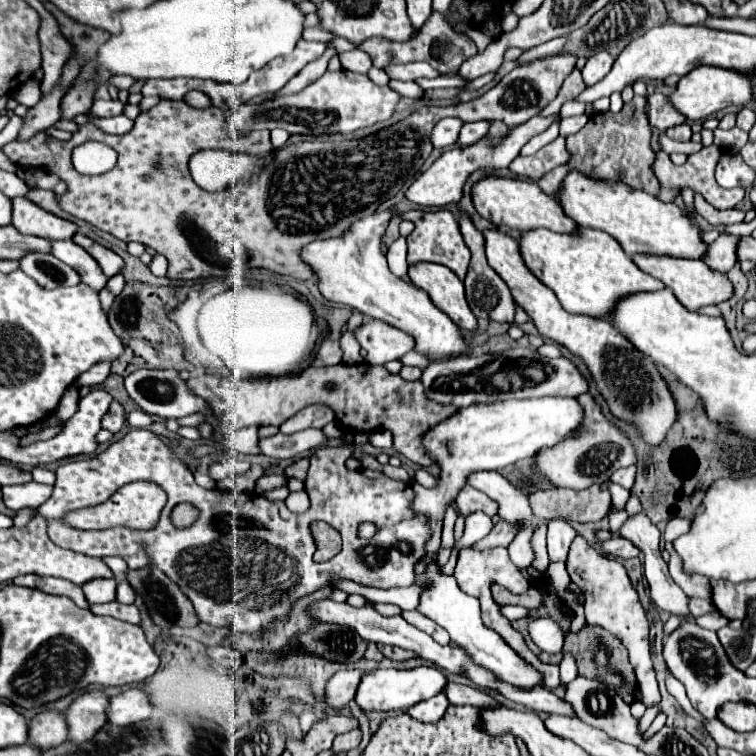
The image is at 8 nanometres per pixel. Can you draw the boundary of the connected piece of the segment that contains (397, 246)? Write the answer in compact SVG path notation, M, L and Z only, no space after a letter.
M398 237L390 249L388 249L388 265L390 265L390 271L398 277L404 277L408 273L408 265L406 265L406 239L404 237Z

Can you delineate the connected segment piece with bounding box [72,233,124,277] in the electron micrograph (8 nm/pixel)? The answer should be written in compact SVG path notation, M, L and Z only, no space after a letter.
M76 233L76 235L72 237L72 241L78 243L80 247L84 247L84 249L98 261L98 265L102 267L102 271L104 271L106 277L112 277L112 275L116 275L116 273L122 271L124 261L122 261L122 257L116 255L114 251L102 247L100 243L92 241L90 237L86 237L86 235L82 235L82 233Z

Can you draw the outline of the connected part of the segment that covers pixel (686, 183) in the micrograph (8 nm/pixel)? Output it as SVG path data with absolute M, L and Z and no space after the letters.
M710 145L710 147L702 147L702 151L694 153L694 155L688 155L686 163L684 165L674 165L670 161L670 157L666 153L658 153L656 155L656 161L652 165L654 169L654 175L658 177L662 189L658 193L658 199L662 201L674 201L674 189L680 189L680 187L690 187L692 191L698 191L704 195L706 201L710 201L710 205L714 205L716 209L730 209L730 207L736 207L742 199L744 199L744 189L722 189L716 179L714 179L714 169L722 157L722 149L718 145Z

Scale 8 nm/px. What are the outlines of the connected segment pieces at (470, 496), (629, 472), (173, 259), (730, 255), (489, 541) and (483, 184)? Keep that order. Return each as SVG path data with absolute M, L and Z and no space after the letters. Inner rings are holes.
M466 485L466 487L458 493L458 497L456 497L456 509L458 509L458 513L464 515L464 517L470 515L470 513L474 513L474 511L484 511L486 515L494 517L498 505L496 505L490 497L486 497L484 493L480 493L478 489Z
M630 465L630 467L618 469L616 473L612 473L610 475L610 483L616 483L616 485L622 485L624 489L630 489L632 483L634 483L634 475L636 475L636 467Z
M570 53L562 55L550 55L544 59L530 61L526 65L516 67L506 77L498 81L496 87L492 87L482 97L458 103L458 105L420 105L410 117L404 121L382 129L376 135L370 135L366 139L352 139L352 141L340 141L340 143L300 143L292 145L288 149L282 149L274 153L268 131L252 131L242 137L234 137L230 133L230 125L226 123L226 113L218 107L208 109L194 109L186 105L184 101L166 101L162 99L158 105L154 105L150 111L140 113L136 117L136 123L130 133L126 135L108 135L102 133L94 125L82 125L70 141L58 141L46 133L38 133L38 137L32 137L30 141L12 141L2 147L4 155L24 169L36 169L36 167L48 167L52 165L60 179L68 183L68 193L62 195L62 209L78 219L88 221L90 225L114 235L116 239L122 239L126 243L138 241L148 247L152 247L156 253L164 255L170 263L168 277L170 279L208 279L208 277L226 277L228 269L250 269L250 267L264 267L280 275L290 275L294 279L310 279L314 277L314 271L310 271L310 265L302 261L300 253L302 249L316 239L330 239L340 237L354 221L364 217L366 213L372 213L378 205L378 201L390 199L394 193L402 189L402 185L420 171L424 161L428 159L432 145L428 141L432 127L442 117L458 117L462 121L482 121L482 119L500 119L508 127L526 123L530 117L538 115L560 91L562 81L570 75L570 71L576 67L576 57ZM86 141L102 141L110 145L118 153L118 163L112 171L96 177L80 175L72 165L72 151L74 147L86 143ZM202 149L226 149L236 153L248 153L260 155L256 162L256 169L252 173L252 179L248 185L234 185L234 189L226 189L220 193L210 193L194 185L194 179L188 171L188 159ZM160 161L162 169L156 169L154 163ZM216 237L218 245L222 245L222 263L218 265L216 257Z
M720 233L720 237L708 245L708 253L704 257L704 263L708 263L712 269L718 269L726 273L736 263L736 249L738 249L738 235L732 233Z
M498 521L492 531L480 539L476 545L472 545L472 549L490 549L490 547L508 547L510 541L514 539L516 529L512 525L508 525L506 521Z
M486 177L482 181L478 181L474 187L472 187L472 201L474 201L474 207L476 211L492 221L494 225L502 225L512 229L512 231L534 231L534 229L550 229L550 231L556 231L556 233L566 233L566 235L578 235L578 225L576 221L568 219L566 213L562 211L562 205L542 193L542 189L532 183L532 181L522 181L522 179L500 179L500 177Z

